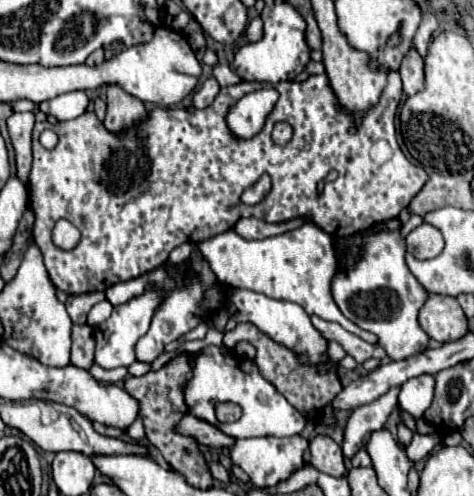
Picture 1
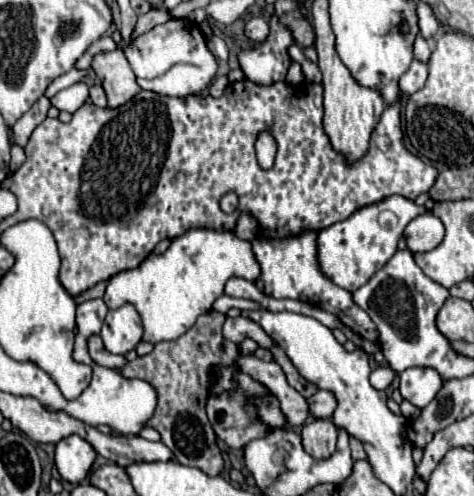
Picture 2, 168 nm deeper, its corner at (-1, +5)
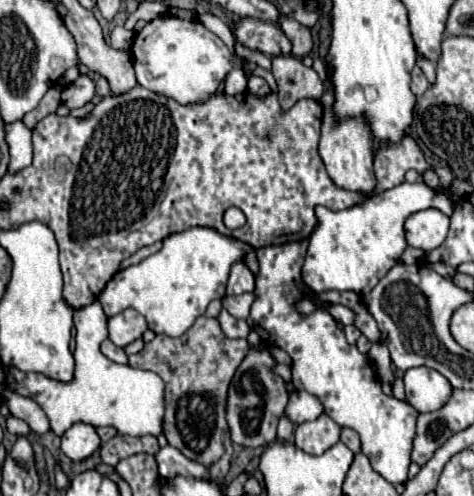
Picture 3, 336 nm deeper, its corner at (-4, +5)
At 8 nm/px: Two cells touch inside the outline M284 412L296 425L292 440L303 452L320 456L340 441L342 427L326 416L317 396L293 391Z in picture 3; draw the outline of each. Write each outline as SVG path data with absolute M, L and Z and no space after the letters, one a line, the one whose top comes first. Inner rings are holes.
M293 391L284 411L295 425L317 420L324 413L324 406L317 396L304 391Z
M325 413L317 420L296 425L293 441L303 452L320 456L340 441L342 427Z

